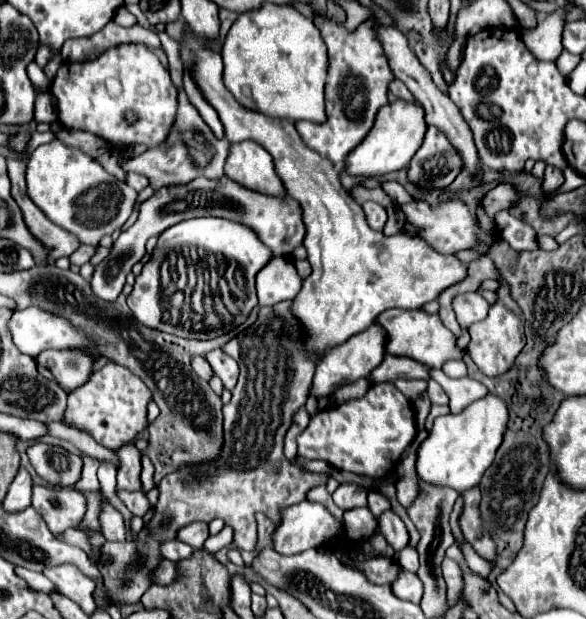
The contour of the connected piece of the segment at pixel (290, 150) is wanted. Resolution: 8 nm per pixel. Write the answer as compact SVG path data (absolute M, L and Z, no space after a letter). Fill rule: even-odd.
M195 34L183 40L181 58L193 62L193 76L207 102L217 110L229 142L255 140L275 160L277 176L287 194L301 202L303 222L307 226L305 248L311 262L311 276L293 302L293 314L303 322L305 348L323 354L327 348L343 344L353 334L369 328L375 318L389 308L421 308L439 298L439 294L467 276L467 266L455 256L435 252L427 242L407 234L385 236L369 228L361 206L339 182L335 166L307 148L291 122L279 122L265 114L239 106L223 84L221 56L207 50Z

